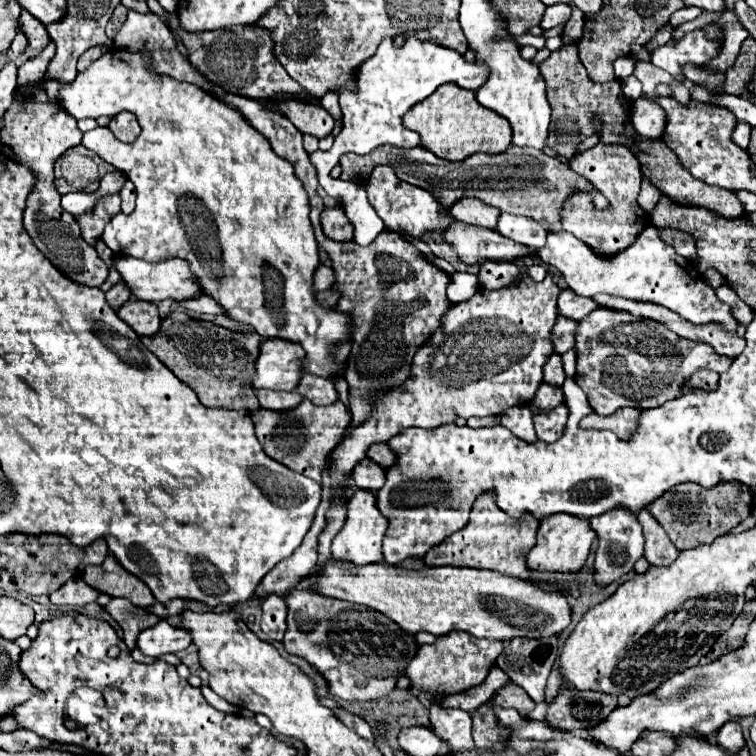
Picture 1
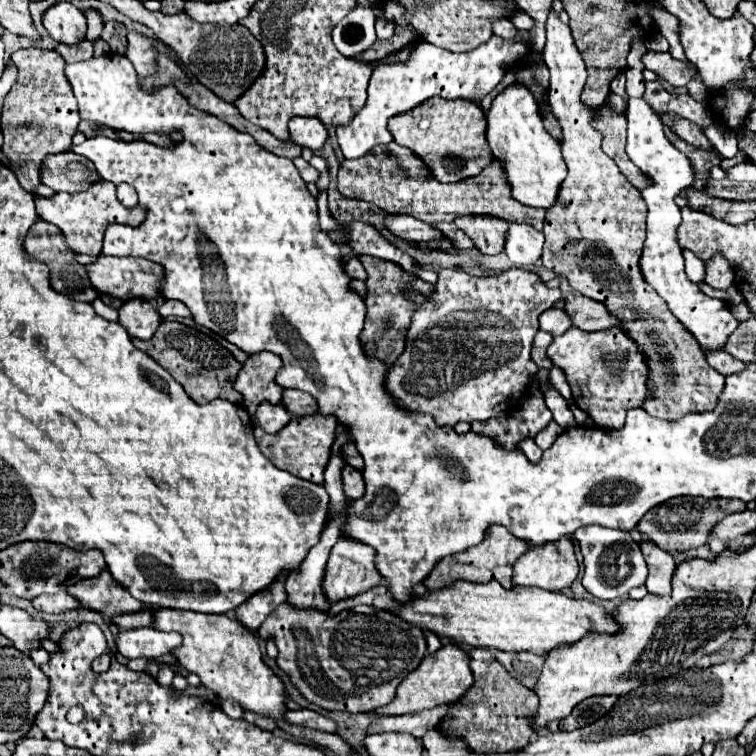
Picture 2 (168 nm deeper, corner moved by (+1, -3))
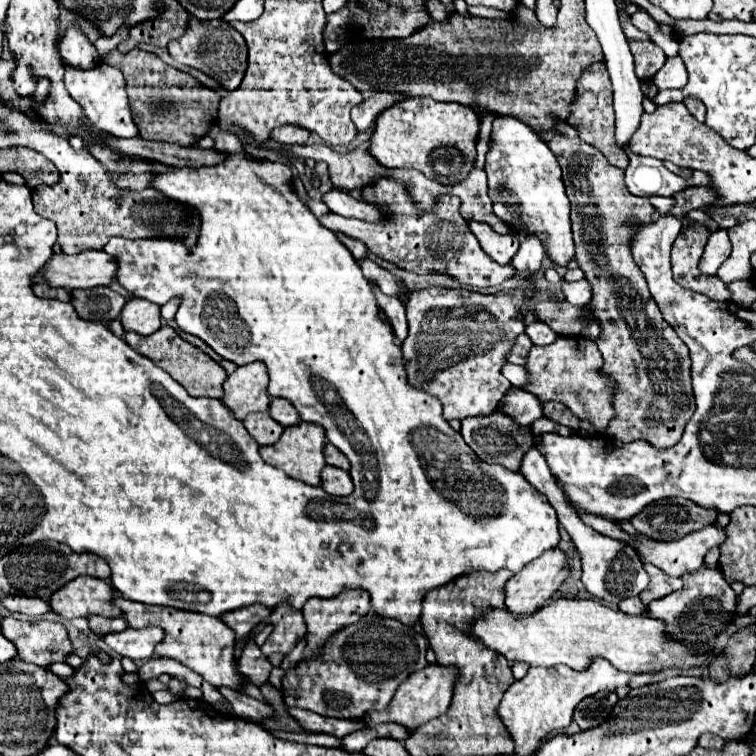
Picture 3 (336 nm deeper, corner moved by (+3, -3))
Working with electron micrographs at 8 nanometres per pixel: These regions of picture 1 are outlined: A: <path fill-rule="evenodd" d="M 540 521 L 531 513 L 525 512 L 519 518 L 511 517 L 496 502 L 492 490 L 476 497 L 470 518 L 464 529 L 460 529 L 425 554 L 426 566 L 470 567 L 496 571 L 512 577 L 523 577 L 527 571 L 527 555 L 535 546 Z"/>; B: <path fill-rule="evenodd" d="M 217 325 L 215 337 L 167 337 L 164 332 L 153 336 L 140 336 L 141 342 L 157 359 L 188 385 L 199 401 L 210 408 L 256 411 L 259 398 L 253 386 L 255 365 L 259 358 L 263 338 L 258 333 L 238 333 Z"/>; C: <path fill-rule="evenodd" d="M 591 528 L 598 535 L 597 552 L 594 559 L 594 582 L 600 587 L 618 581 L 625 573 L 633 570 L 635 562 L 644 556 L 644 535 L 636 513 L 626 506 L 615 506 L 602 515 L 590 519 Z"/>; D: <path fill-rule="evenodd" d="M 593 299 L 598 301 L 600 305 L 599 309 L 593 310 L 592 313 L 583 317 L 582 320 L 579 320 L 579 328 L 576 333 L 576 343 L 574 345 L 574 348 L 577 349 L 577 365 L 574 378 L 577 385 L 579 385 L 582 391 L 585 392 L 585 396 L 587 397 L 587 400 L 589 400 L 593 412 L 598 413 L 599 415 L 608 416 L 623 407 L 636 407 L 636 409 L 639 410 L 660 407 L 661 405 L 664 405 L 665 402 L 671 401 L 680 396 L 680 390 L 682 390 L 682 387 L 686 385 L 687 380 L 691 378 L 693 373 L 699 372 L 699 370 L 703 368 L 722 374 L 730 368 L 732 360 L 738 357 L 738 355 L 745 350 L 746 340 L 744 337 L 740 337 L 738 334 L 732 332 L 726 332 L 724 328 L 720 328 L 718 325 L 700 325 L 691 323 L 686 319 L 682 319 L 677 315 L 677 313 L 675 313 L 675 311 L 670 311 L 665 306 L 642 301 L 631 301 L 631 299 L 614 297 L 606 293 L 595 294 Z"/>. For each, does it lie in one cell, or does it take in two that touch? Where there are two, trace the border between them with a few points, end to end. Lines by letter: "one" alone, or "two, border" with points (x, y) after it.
A: one
B: one
C: one
D: two, border (600, 306), (659, 320), (675, 333), (704, 342), (718, 354), (732, 359)

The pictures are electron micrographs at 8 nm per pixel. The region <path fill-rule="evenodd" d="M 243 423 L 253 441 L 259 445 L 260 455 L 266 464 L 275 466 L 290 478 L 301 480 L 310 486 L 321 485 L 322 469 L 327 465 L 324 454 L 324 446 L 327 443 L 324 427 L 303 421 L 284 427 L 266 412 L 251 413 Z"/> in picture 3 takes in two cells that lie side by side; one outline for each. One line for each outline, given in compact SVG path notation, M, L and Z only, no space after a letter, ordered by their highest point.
M266 412L251 413L243 420L243 423L253 441L256 441L259 446L276 444L285 429Z
M300 421L298 424L285 427L276 444L259 446L259 451L266 464L283 470L290 478L316 487L321 485L322 469L327 465L324 454L326 443L324 427L321 427L320 424Z

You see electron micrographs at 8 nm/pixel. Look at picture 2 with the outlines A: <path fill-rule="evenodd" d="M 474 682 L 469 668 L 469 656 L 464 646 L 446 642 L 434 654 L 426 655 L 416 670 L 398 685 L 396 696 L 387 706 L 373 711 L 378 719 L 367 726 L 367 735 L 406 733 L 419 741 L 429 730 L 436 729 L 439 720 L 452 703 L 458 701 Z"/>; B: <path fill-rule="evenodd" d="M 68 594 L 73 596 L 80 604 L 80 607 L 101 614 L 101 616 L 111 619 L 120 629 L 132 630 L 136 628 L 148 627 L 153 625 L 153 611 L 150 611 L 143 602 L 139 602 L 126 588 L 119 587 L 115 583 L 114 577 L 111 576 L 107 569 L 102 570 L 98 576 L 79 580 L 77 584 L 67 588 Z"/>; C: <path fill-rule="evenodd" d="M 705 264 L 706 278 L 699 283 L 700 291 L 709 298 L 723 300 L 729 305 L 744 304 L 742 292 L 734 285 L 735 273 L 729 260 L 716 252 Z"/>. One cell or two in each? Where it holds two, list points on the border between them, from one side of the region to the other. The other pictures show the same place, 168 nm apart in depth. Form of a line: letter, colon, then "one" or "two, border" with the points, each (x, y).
A: two, border (449, 705), (443, 704), (419, 711), (400, 715), (380, 716), (378, 718)
B: two, border (146, 607), (133, 613), (121, 613), (110, 618)
C: two, border (704, 282), (718, 289), (733, 285)

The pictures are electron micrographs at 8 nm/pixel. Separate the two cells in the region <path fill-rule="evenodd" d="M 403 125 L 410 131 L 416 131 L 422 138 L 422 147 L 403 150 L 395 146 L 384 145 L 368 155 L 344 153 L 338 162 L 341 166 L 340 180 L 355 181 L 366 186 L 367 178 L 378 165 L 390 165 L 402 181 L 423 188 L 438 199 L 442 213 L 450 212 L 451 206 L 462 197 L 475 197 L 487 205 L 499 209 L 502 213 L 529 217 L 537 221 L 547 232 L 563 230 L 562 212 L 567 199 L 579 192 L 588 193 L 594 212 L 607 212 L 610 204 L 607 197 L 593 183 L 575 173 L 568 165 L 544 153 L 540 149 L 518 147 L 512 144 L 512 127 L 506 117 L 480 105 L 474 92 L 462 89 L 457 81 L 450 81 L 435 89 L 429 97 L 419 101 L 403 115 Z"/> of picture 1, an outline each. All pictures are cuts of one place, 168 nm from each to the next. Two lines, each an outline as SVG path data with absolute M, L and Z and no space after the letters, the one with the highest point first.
M450 81L435 89L429 97L419 101L403 115L403 125L410 131L416 131L422 138L422 148L436 153L437 157L447 161L463 161L474 153L501 153L512 145L512 127L506 117L480 105L474 92L462 89L457 81Z
M384 145L368 155L344 153L338 162L341 166L340 180L355 181L366 186L367 178L378 165L390 165L402 181L423 188L438 199L442 213L450 212L451 206L462 197L475 197L502 213L529 217L537 221L547 232L563 230L562 212L567 199L579 192L588 193L594 212L607 212L607 197L593 183L575 173L568 165L544 153L540 149L511 145L501 153L474 153L463 161L447 161L428 149L419 147L403 150Z

